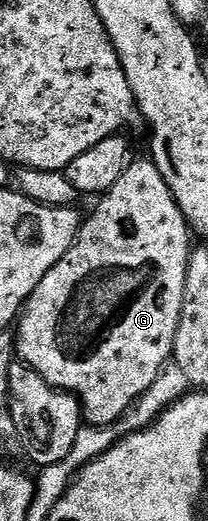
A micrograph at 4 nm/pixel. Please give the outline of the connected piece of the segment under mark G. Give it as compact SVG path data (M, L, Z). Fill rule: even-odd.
M131 160L128 171L124 171L124 175L120 175L120 179L116 183L116 187L112 187L101 198L102 201L94 209L94 214L90 218L81 222L78 230L78 238L72 243L72 247L60 259L60 263L56 263L56 267L52 267L52 271L48 271L48 275L44 275L44 279L40 279L40 287L36 287L36 291L32 291L30 298L26 300L22 306L21 314L16 322L16 357L21 364L32 367L32 371L36 371L36 375L40 375L54 389L61 389L64 393L73 393L78 401L82 404L83 418L92 425L111 425L116 419L120 419L124 415L124 411L128 411L132 407L132 403L138 401L140 395L144 395L144 391L148 391L148 387L152 387L152 383L156 383L156 379L162 373L167 365L171 364L174 356L174 344L176 343L176 333L180 327L180 315L184 307L184 289L186 287L186 276L188 275L188 265L190 263L190 254L192 252L192 244L190 245L190 237L192 238L192 230L186 223L186 216L180 211L180 207L176 203L176 199L172 195L172 191L168 187L168 183L164 183L164 175L160 175L160 171L154 166L153 160L146 161Z

